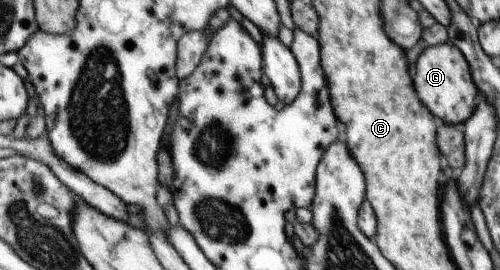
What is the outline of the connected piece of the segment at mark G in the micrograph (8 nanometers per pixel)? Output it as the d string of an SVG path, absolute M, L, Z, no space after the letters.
M440 44L424 47L424 51L416 58L414 64L414 91L418 99L444 125L460 125L472 117L476 85L468 73L468 61L456 46Z

